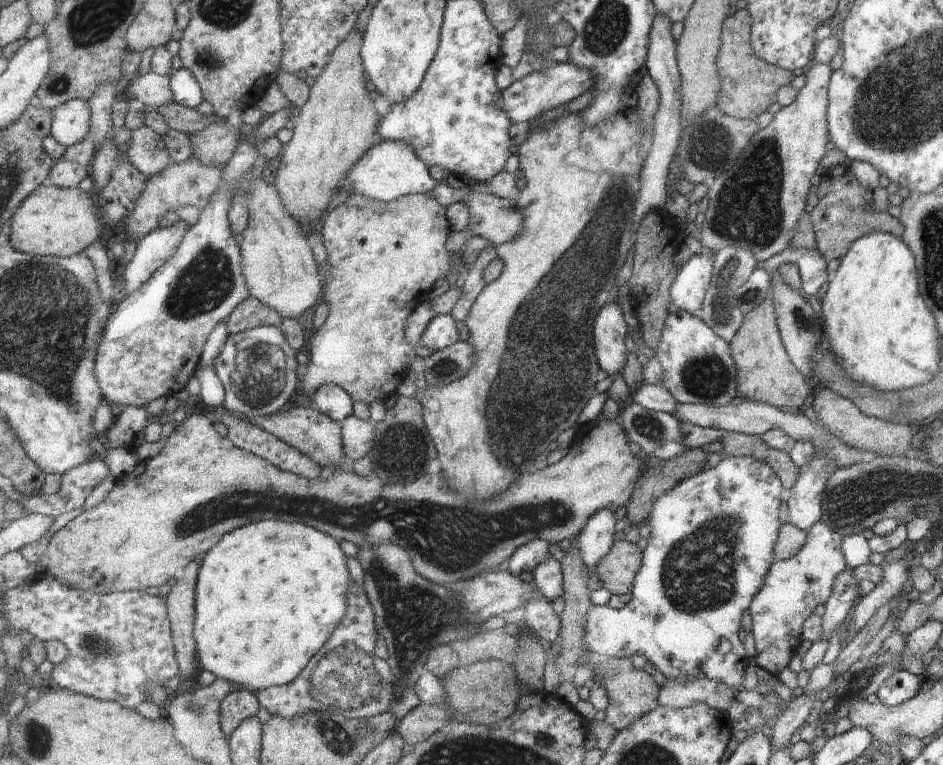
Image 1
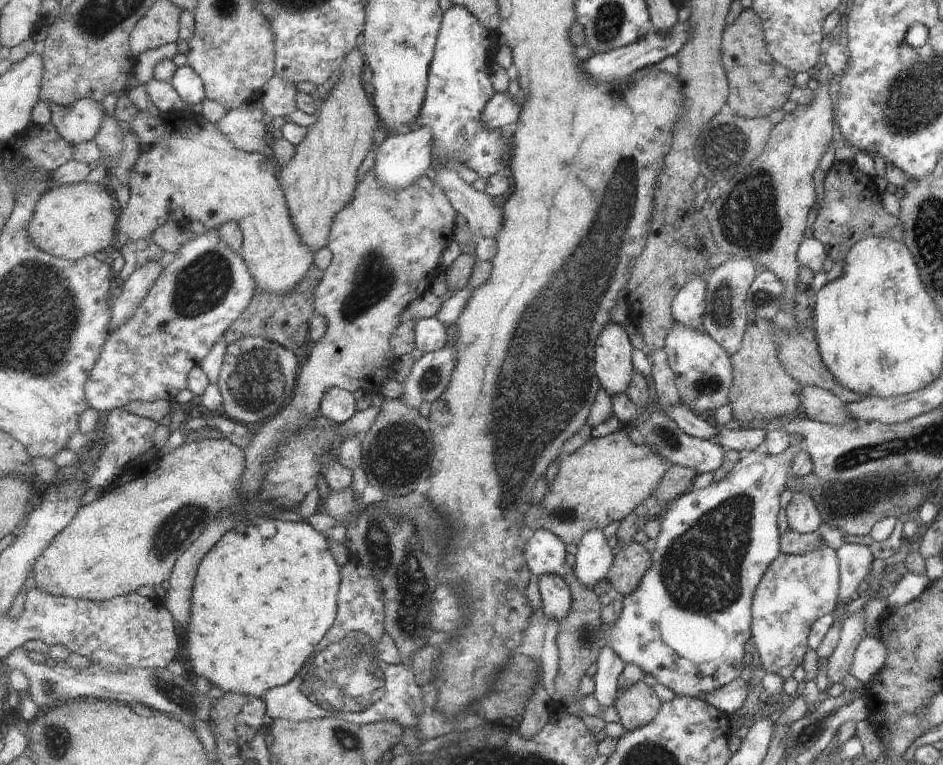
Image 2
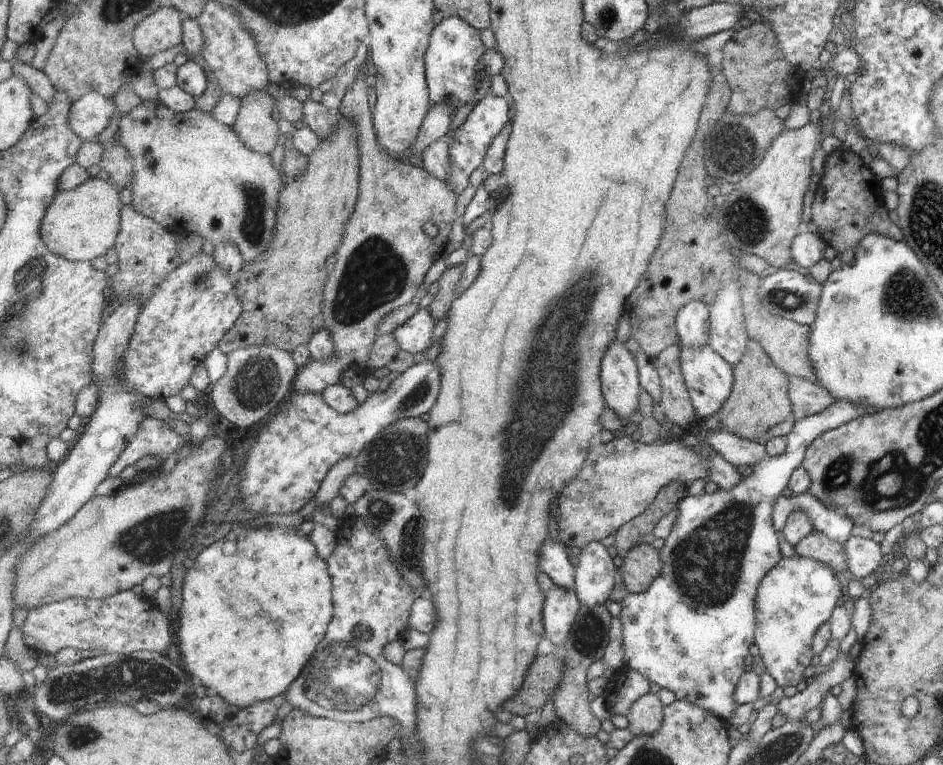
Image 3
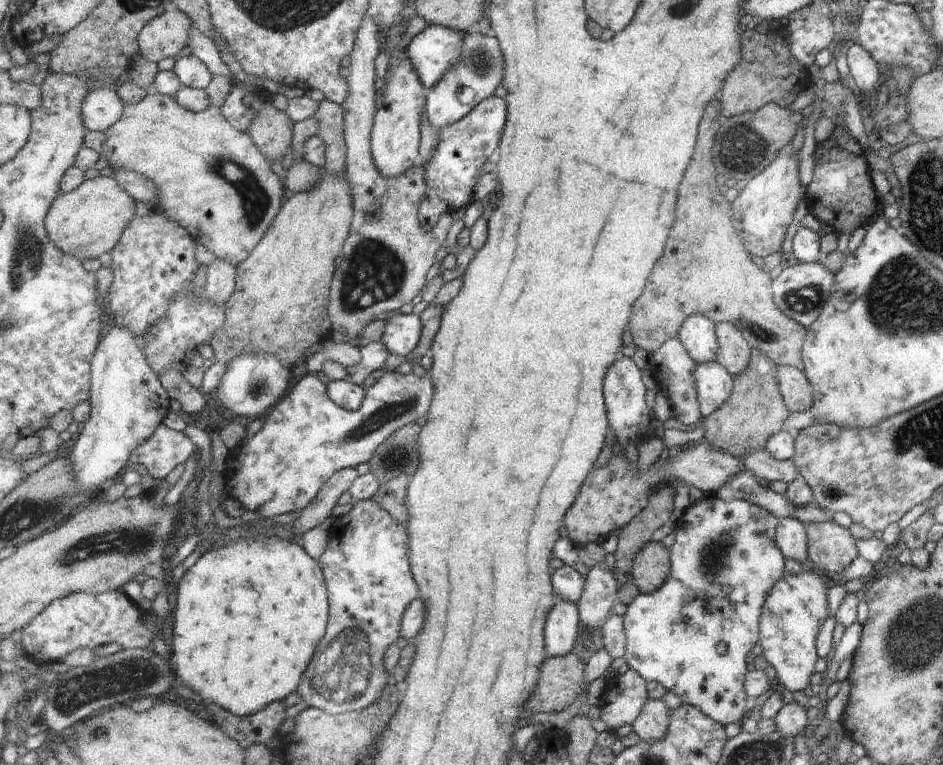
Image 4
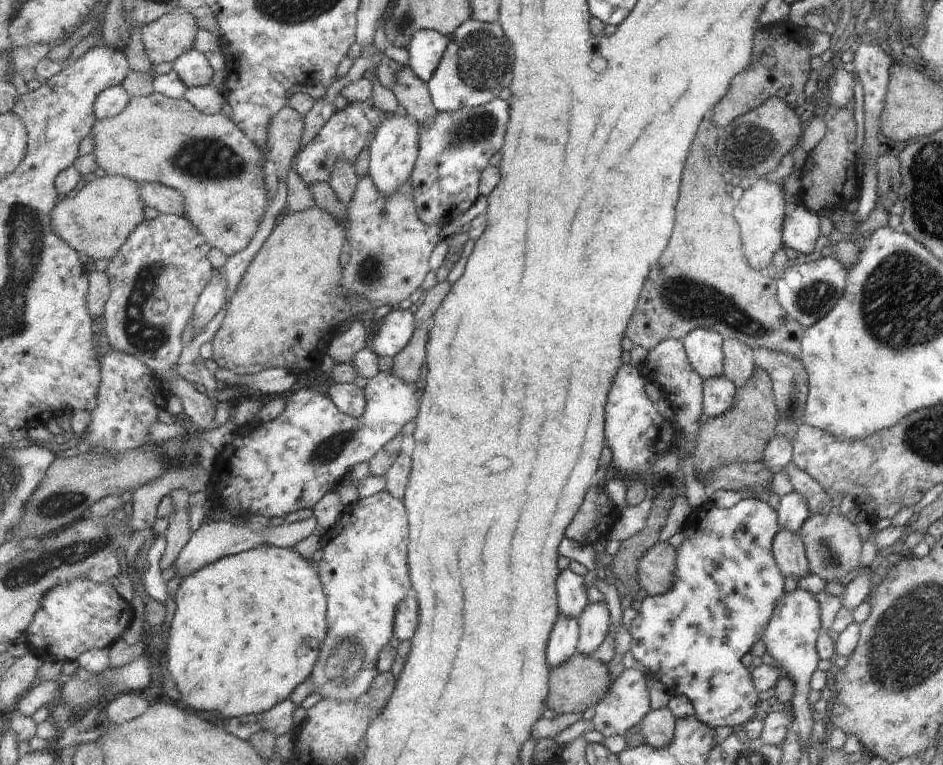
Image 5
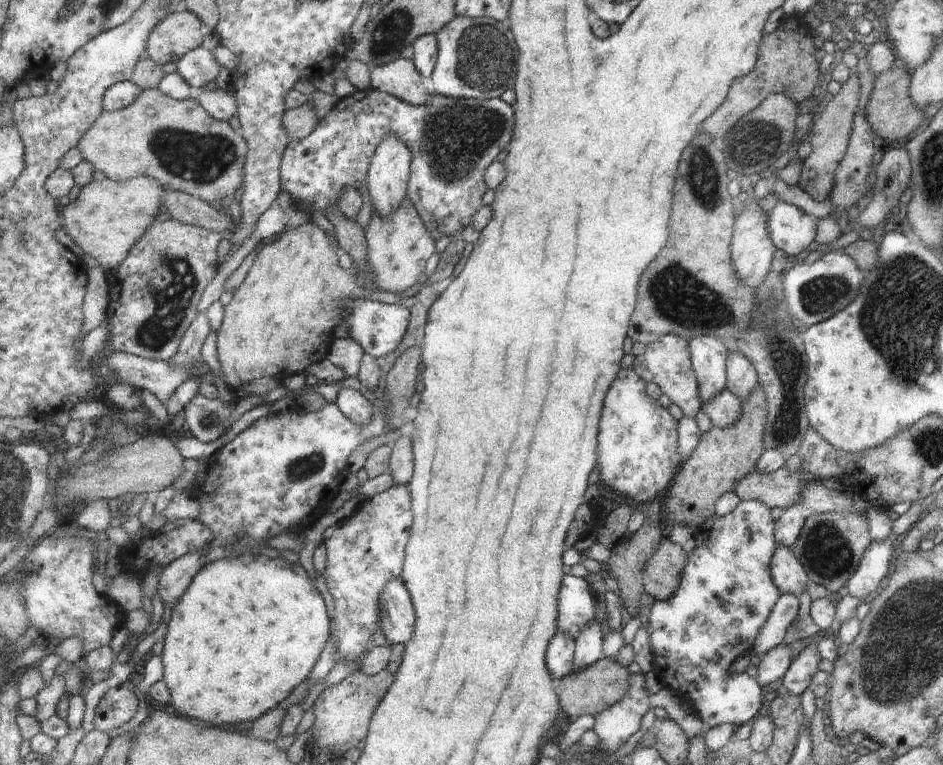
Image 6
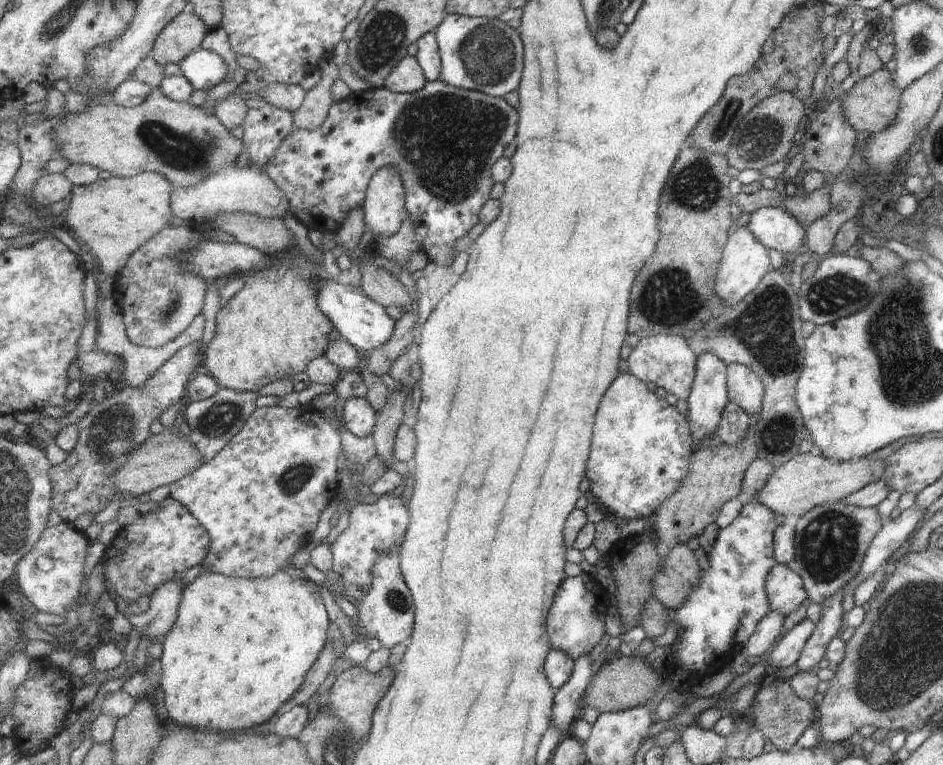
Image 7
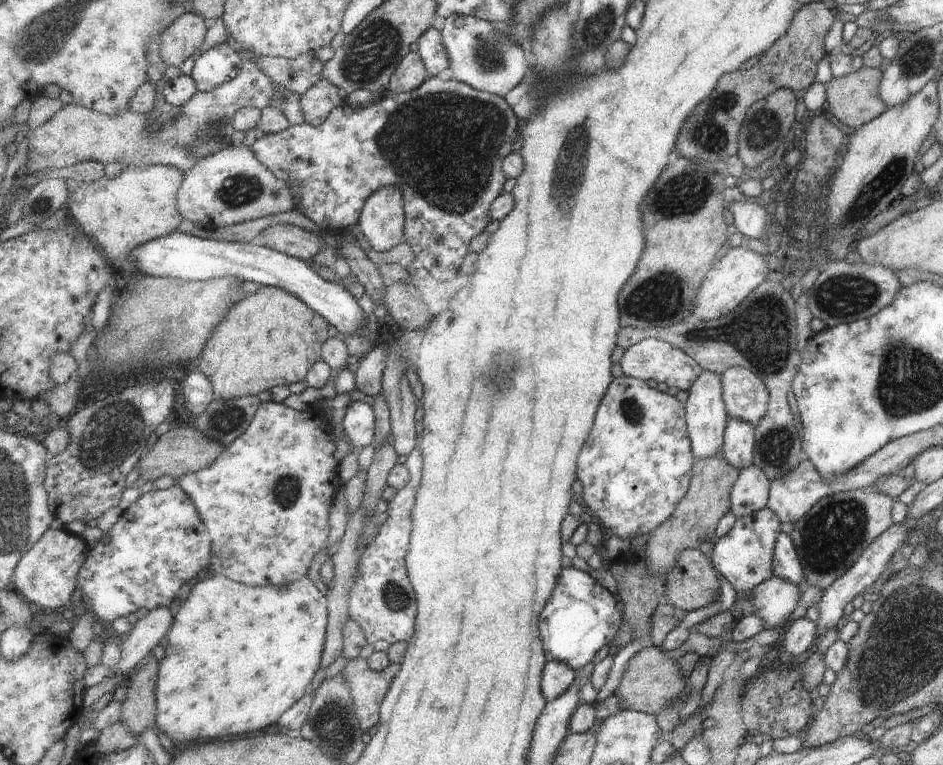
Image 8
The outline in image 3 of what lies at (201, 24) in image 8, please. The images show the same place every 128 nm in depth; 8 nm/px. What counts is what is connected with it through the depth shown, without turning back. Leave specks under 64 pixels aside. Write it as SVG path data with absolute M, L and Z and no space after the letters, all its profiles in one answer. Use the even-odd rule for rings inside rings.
M167 3L137 26L134 41L145 60L184 44L184 15Z

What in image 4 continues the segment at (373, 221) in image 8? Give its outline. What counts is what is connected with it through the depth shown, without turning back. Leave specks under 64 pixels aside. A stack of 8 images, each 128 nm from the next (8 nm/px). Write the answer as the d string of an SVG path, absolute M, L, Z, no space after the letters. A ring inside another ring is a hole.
M409 45L388 48L384 51L389 63L384 77L383 102L376 111L372 129L372 150L379 172L387 178L395 178L413 166L422 165L421 146L423 114L425 114L428 92L421 82L415 64L409 56Z

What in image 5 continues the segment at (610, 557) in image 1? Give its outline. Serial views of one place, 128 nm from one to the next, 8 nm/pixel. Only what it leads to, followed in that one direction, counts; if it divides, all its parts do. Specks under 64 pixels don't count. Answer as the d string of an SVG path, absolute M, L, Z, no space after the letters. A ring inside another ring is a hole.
M663 541L652 546L639 561L640 585L649 595L664 595L673 588L677 557L677 548Z

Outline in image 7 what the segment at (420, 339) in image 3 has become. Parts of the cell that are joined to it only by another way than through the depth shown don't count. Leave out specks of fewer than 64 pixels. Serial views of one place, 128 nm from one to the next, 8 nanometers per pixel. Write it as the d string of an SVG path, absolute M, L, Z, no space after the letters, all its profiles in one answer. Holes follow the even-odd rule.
M325 277L316 282L316 295L320 309L333 321L343 340L358 347L365 355L393 336L397 320L387 314L383 305L366 295L361 286L342 285Z

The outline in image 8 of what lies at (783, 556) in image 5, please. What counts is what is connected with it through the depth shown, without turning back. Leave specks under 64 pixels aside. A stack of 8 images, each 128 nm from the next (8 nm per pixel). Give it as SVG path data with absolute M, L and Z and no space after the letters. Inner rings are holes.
M772 575L752 590L753 615L763 624L763 629L783 626L795 610L801 590Z

